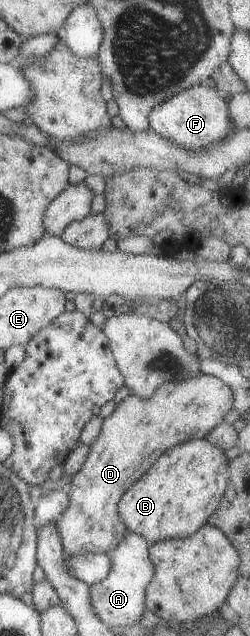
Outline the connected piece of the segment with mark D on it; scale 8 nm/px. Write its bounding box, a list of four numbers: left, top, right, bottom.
[55,374,232,554]

